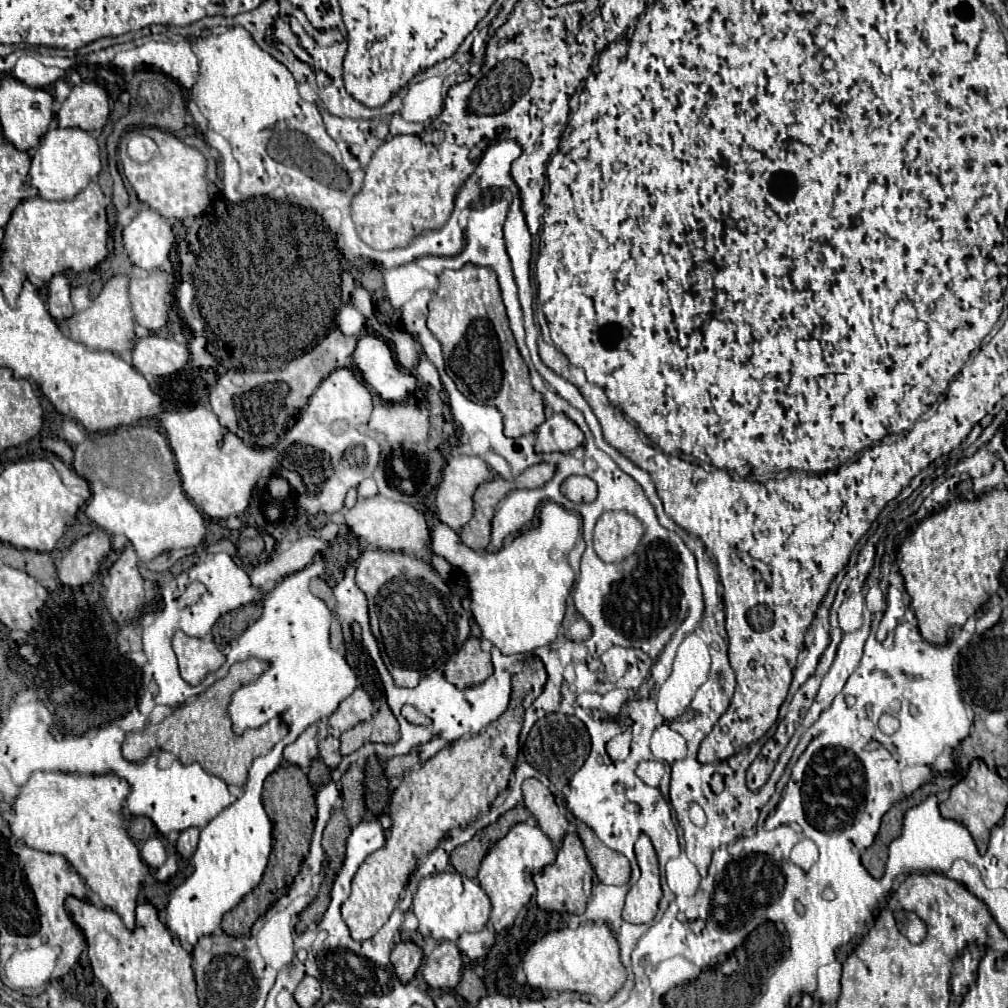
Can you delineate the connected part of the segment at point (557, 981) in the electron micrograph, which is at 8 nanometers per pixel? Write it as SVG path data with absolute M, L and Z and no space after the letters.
M589 923L579 925L577 929L557 929L547 933L523 957L523 971L531 987L589 993L599 1001L609 1001L625 983L619 945L605 923Z

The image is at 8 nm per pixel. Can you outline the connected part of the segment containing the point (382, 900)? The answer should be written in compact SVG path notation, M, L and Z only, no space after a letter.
M513 699L507 711L485 731L469 739L453 741L433 759L425 761L419 771L403 777L389 803L389 815L393 821L391 835L387 835L385 845L371 853L359 867L353 877L353 891L341 905L343 919L355 941L373 937L385 925L399 901L409 873L417 867L421 857L427 857L433 849L437 849L439 841L451 829L463 827L479 813L489 811L495 797L507 787L513 771L513 757L505 755L505 743L519 743L519 727L523 727L523 705L521 699Z

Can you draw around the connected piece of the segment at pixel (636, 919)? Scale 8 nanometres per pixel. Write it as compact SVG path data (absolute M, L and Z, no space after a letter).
M641 833L635 843L635 855L639 861L641 877L629 889L622 917L629 923L643 924L650 922L655 917L659 909L659 899L661 899L659 863L657 863L655 849L645 833Z

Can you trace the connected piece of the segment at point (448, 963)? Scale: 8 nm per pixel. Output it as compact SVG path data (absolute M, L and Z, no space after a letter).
M441 941L423 965L423 979L437 989L453 989L461 979L461 953L453 941Z

